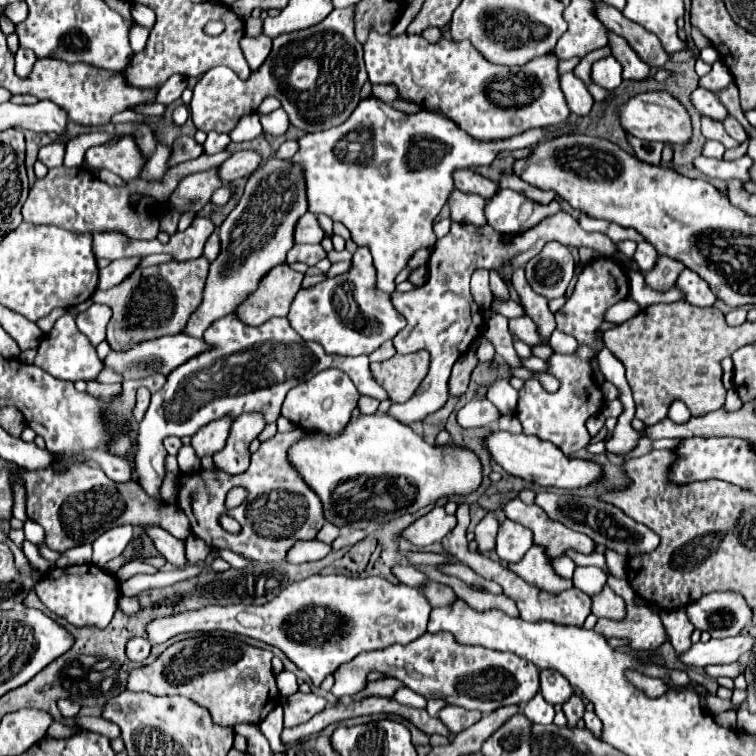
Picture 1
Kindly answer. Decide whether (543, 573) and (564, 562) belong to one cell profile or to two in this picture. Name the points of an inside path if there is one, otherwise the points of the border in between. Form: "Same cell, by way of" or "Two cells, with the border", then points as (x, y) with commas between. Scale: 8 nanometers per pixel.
Two cells, with the border (552, 561), (552, 565), (555, 569), (555, 572), (559, 576), (566, 578), (566, 581), (568, 583)

